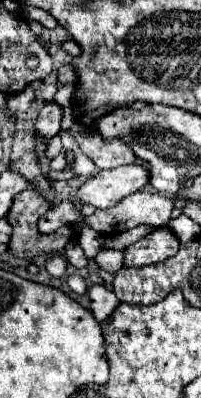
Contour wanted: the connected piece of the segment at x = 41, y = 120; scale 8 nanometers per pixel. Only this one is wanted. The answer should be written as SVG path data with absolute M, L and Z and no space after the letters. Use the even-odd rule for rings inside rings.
M48 102L42 106L38 120L36 120L36 134L42 138L52 138L60 132L60 122L62 122L62 108L56 102Z

